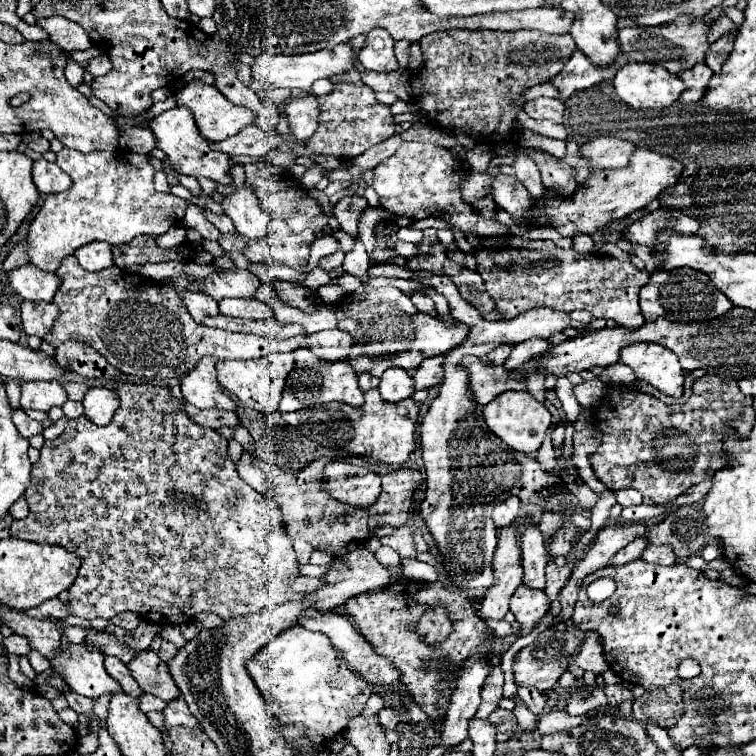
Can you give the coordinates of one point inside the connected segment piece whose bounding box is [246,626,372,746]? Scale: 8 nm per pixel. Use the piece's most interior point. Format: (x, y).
(304, 682)

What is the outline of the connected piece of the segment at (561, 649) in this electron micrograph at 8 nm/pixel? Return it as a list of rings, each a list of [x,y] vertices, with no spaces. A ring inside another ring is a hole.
[[[546,628],[536,636],[532,644],[520,650],[518,662],[514,664],[514,682],[520,686],[534,686],[538,690],[550,690],[556,686],[558,678],[568,670],[570,658],[580,650],[580,642],[584,642],[584,632],[582,630],[552,630]]]

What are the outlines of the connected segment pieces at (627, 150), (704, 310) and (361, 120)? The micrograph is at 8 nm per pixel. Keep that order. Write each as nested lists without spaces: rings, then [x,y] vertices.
[[[596,136],[588,144],[580,146],[582,156],[590,158],[594,168],[624,168],[630,162],[636,144],[616,136]]]
[[[692,268],[678,270],[654,270],[650,282],[640,288],[640,310],[644,320],[656,320],[658,316],[672,322],[704,322],[726,314],[734,304],[708,280],[706,274]]]
[[[336,84],[336,90],[324,98],[318,98],[320,122],[318,130],[304,144],[312,154],[336,156],[350,160],[366,152],[370,146],[388,140],[395,133],[390,108],[376,106],[374,90],[366,84]]]

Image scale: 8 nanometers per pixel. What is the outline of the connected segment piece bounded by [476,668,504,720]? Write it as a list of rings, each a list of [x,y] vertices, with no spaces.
[[[494,668],[482,686],[482,704],[478,706],[476,718],[486,720],[498,708],[498,702],[502,700],[502,684],[504,684],[502,670]]]

